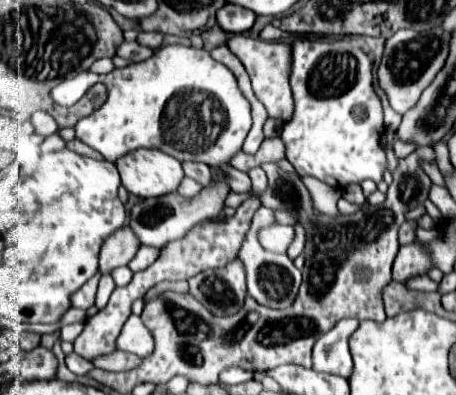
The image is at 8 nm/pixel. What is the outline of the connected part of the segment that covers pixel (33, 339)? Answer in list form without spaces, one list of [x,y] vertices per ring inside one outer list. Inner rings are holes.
[[[23,332],[21,338],[19,338],[19,346],[21,346],[21,350],[33,350],[35,346],[39,346],[39,340],[41,340],[39,334],[35,334],[35,332]]]

